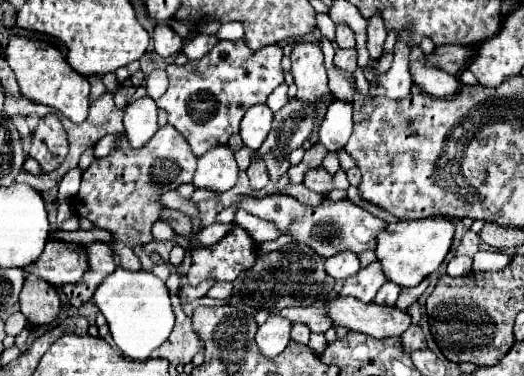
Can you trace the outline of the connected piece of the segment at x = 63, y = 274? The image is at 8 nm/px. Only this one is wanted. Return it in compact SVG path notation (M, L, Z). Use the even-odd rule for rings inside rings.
M48 240L40 260L28 270L52 286L62 286L66 282L80 282L88 268L90 264L84 246Z

